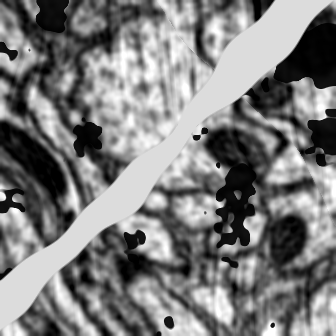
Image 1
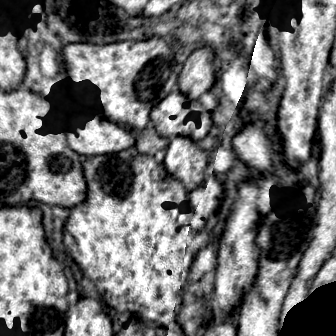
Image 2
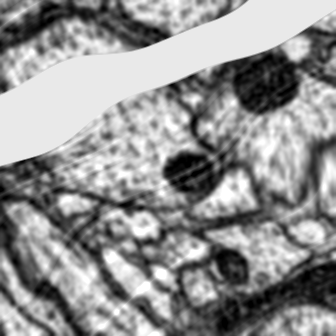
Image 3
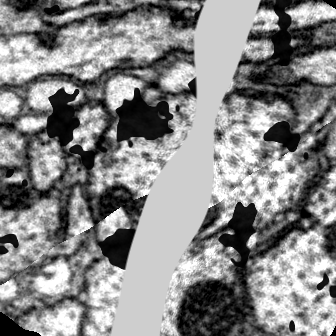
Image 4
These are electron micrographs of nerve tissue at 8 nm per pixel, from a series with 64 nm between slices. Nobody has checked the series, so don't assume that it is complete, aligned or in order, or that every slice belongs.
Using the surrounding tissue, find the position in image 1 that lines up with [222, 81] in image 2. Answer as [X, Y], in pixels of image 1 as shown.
[220, 286]

